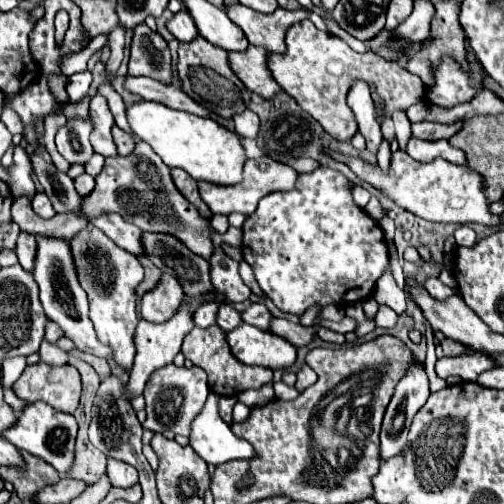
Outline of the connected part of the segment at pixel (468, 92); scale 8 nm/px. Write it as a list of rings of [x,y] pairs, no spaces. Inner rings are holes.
[[[467,53],[467,63],[469,67],[463,69],[455,59],[451,57],[443,57],[441,59],[441,65],[433,71],[433,85],[427,87],[425,91],[425,97],[429,103],[433,105],[439,105],[439,107],[455,107],[459,103],[465,103],[465,101],[471,101],[481,89],[483,89],[483,79],[485,79],[485,71],[483,67],[477,63],[475,55],[473,53]]]

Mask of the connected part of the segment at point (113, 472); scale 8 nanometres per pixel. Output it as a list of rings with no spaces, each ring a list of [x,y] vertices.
[[[109,459],[107,463],[107,475],[113,483],[113,487],[133,487],[137,483],[137,471],[131,465],[125,465],[123,461],[113,461]]]

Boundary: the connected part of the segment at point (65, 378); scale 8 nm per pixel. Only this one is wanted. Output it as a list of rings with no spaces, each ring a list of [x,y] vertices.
[[[40,361],[23,371],[13,391],[27,403],[45,401],[57,411],[73,413],[81,397],[81,377],[70,364],[54,367]]]

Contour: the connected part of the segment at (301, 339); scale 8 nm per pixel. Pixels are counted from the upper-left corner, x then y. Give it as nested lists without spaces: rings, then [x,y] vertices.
[[[271,319],[269,331],[287,339],[293,347],[303,347],[311,341],[311,337],[315,335],[313,327],[303,327],[299,323],[293,323],[289,319]]]

